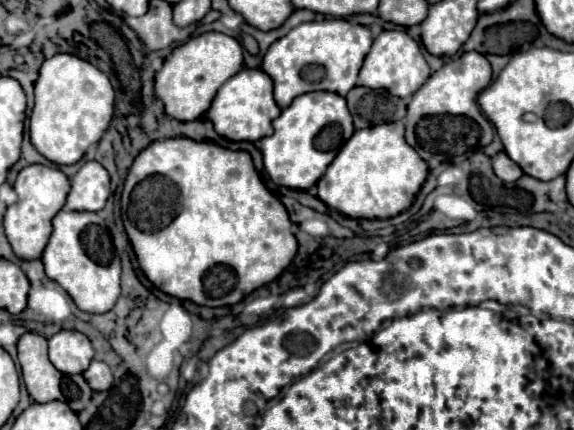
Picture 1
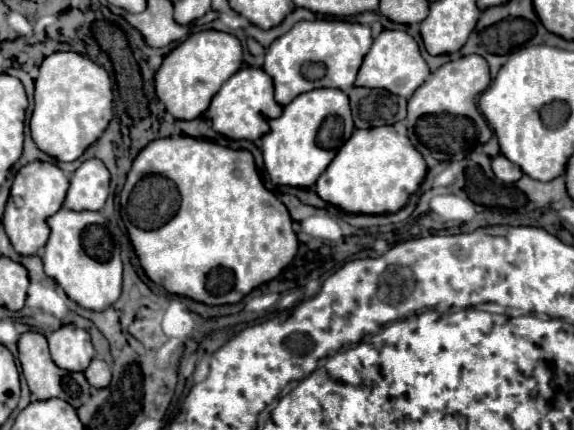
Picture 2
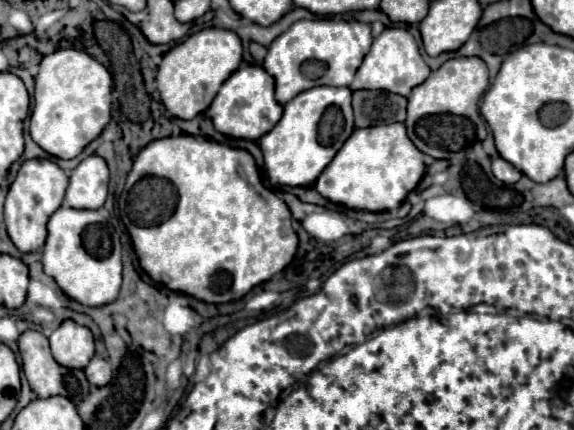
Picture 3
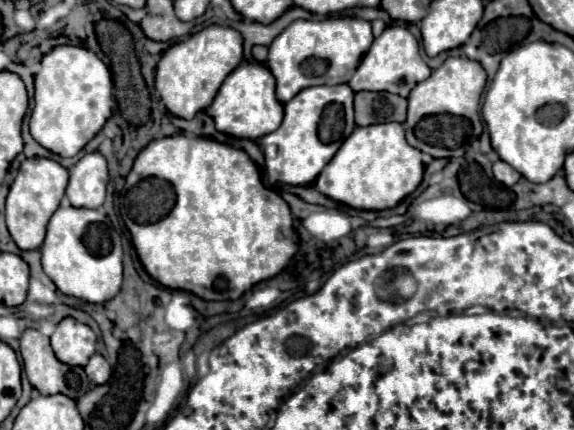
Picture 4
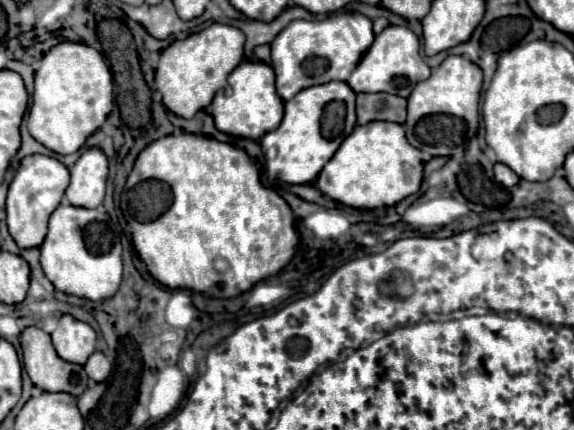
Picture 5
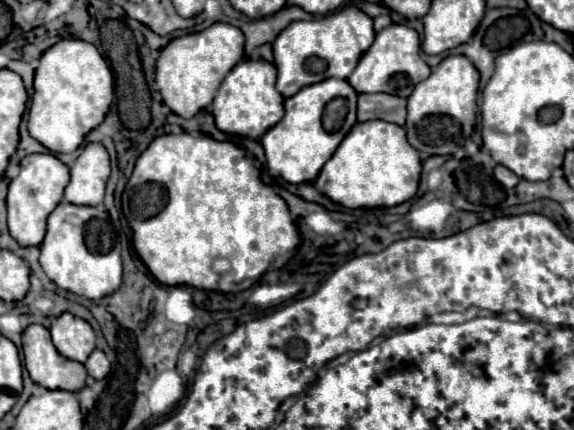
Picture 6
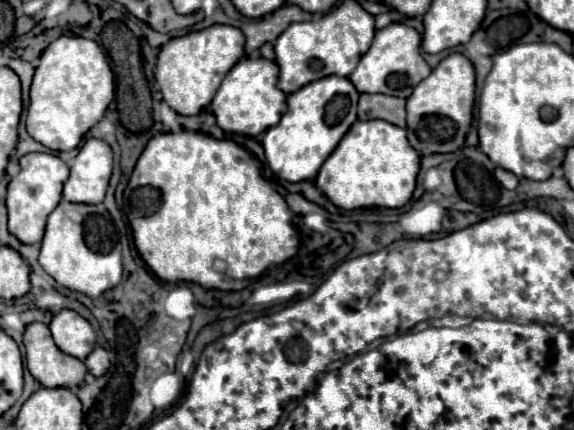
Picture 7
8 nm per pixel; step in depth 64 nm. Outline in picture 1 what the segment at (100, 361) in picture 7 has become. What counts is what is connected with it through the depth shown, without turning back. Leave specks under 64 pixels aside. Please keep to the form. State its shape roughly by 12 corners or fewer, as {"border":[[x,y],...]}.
{"border":[[92,360],[82,374],[92,390],[108,390],[112,372],[106,362]]}

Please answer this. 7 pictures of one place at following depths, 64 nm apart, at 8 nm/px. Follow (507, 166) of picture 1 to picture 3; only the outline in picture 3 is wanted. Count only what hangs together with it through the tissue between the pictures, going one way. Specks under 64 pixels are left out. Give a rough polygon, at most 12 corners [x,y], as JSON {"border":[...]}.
{"border":[[504,158],[492,162],[494,176],[504,184],[516,184],[520,172]]}

